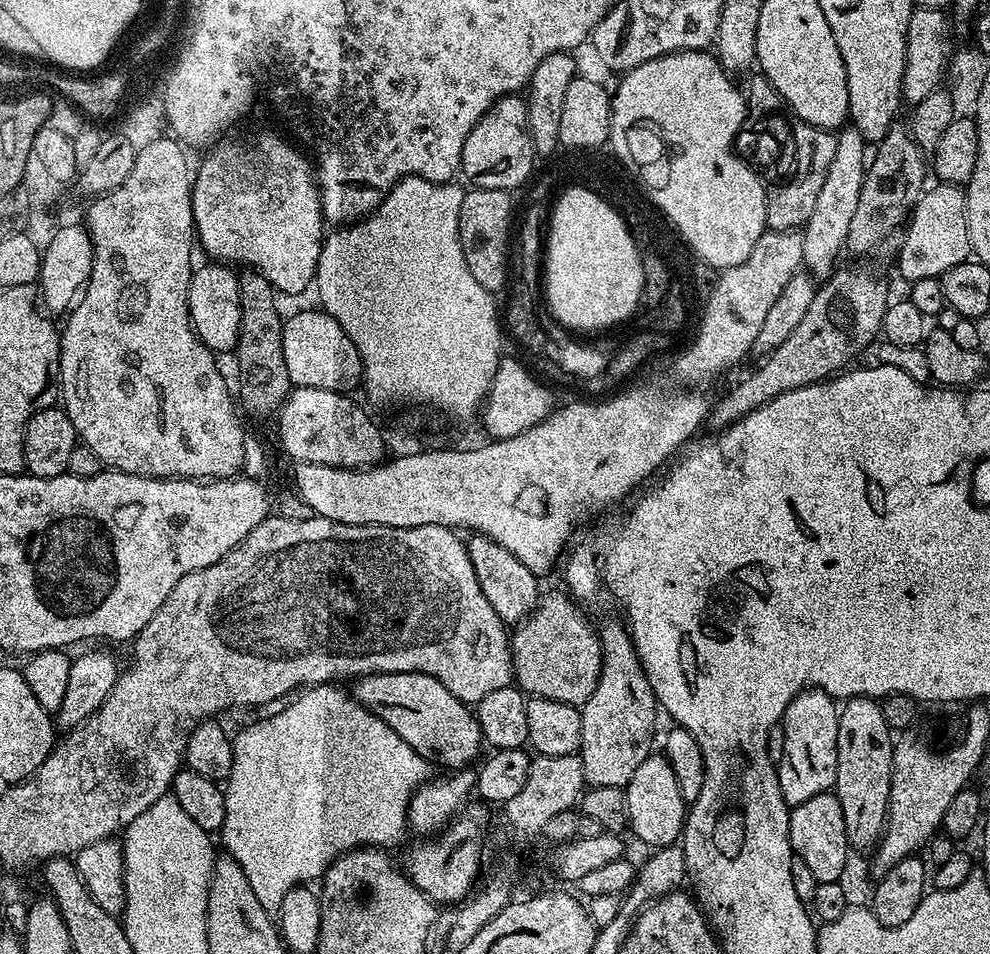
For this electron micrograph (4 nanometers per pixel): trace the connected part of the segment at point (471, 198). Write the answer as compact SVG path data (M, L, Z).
M473 187L465 191L460 211L460 241L466 266L470 266L470 274L474 274L478 286L493 294L499 294L504 283L505 288L509 283L508 231L512 228L512 200L508 196L511 195L502 188Z

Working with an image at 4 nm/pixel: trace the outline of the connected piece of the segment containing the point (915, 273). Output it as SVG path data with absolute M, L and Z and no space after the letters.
M943 182L937 183L935 186L937 188L929 187L921 195L920 201L912 209L911 217L906 224L906 231L903 233L905 236L904 245L900 248L900 272L905 276L905 281L908 282L931 276L939 278L946 270L950 270L969 259L972 251L970 234L968 233L968 198L965 189Z

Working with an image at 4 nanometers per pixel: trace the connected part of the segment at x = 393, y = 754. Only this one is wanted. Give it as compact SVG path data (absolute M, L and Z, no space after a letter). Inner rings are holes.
M332 682L305 687L299 695L288 700L286 710L282 710L282 714L256 718L253 724L246 725L232 740L234 762L224 788L226 818L222 829L223 851L242 868L246 879L250 882L251 889L254 890L262 906L271 914L279 913L282 898L286 898L286 894L291 888L312 882L308 880L319 881L328 871L328 867L336 861L336 857L343 856L344 853L351 852L354 848L392 846L388 844L398 843L404 828L406 832L409 827L408 803L412 801L412 795L417 788L430 776L428 773L430 765L427 760L422 758L422 754L418 754L409 744L402 742L402 738L398 738L398 734L394 734L394 730L390 730L390 726L386 726L386 722L382 722L382 718L370 714L370 710L363 708L345 689L343 692L342 689L336 687L340 686Z

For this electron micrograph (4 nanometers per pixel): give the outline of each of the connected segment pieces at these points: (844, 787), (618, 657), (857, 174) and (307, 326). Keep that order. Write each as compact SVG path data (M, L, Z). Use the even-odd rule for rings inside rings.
M853 696L843 701L838 722L838 774L834 794L842 806L848 843L853 849L871 849L884 835L892 785L893 747L894 730L886 722L879 699Z
M612 620L609 624L599 625L600 638L600 677L596 683L596 689L590 694L588 701L580 708L579 758L584 767L585 781L593 788L602 786L614 786L624 788L630 778L634 778L634 770L642 766L644 759L653 751L652 731L656 728L656 712L658 713L658 701L644 672L642 662L636 653L636 647L632 641L632 633L628 631L627 623Z
M845 127L837 135L834 162L830 162L826 182L822 182L822 191L819 192L818 199L814 201L814 214L810 214L810 218L804 223L802 229L804 233L803 267L813 277L831 276L837 267L836 259L839 258L840 251L842 253L845 251L850 234L850 222L854 219L854 210L858 206L858 194L862 194L862 182L866 171L864 148L866 148L866 141L862 138L862 134L858 134L856 128Z
M323 310L316 312L296 312L285 319L282 330L282 351L285 355L286 369L295 387L317 387L319 390L347 393L361 383L364 367L360 361L354 342Z

